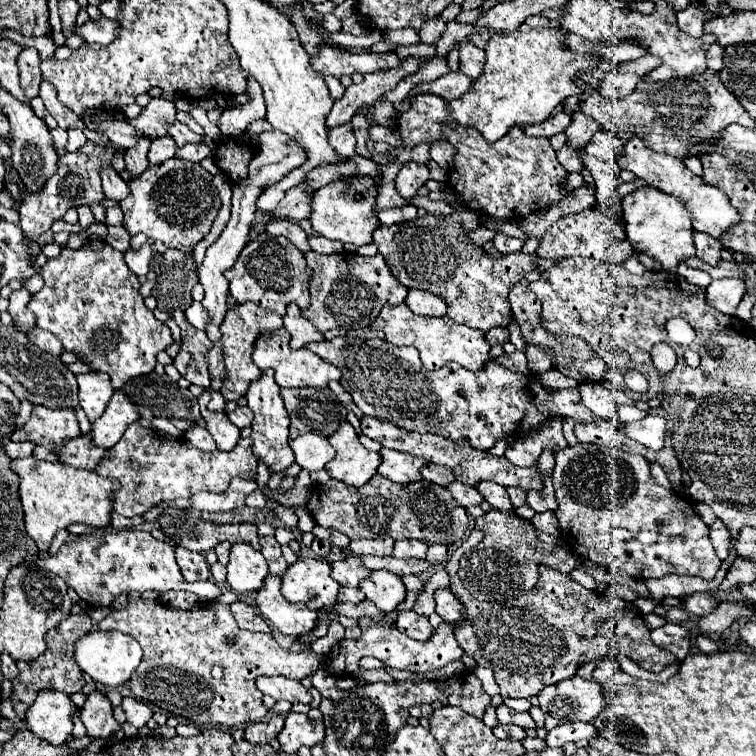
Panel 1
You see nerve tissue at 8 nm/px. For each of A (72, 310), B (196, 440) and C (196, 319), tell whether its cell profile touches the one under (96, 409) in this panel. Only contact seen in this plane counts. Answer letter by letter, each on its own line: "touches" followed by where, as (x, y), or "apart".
A: touches (108, 376)
B: apart
C: apart

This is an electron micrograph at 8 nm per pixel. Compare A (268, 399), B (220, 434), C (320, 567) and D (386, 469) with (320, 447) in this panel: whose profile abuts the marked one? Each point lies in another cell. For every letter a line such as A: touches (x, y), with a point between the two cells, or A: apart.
A: touches (292, 450)
B: apart
C: apart
D: apart

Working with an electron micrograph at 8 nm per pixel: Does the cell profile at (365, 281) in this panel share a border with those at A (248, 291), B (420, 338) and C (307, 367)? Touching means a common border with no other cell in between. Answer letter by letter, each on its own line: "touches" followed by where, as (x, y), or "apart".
A: touches (309, 282)
B: touches (382, 307)
C: apart

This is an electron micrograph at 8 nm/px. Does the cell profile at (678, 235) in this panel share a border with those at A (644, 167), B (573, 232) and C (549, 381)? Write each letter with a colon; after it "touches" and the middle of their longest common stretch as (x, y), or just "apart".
A: touches (677, 197)
B: touches (626, 237)
C: apart

